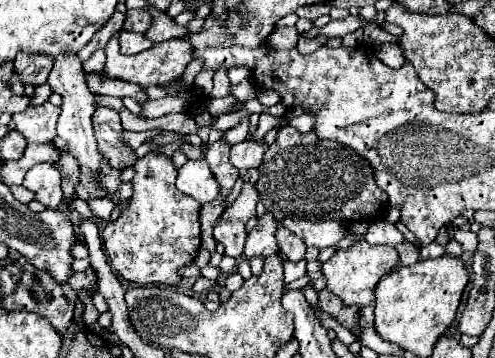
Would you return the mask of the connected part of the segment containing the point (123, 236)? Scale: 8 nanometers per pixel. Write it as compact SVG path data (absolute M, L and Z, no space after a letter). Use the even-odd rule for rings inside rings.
M153 152L139 158L135 162L135 176L131 180L133 184L131 202L119 220L107 222L101 234L103 250L109 258L111 268L127 282L133 282L139 286L151 286L151 284L177 286L181 282L181 276L177 274L177 270L181 266L191 264L201 248L201 224L199 224L201 204L197 204L197 200L193 200L191 196L185 196L183 192L179 192L175 188L175 178L177 178L177 168L173 166L171 158L153 154Z

